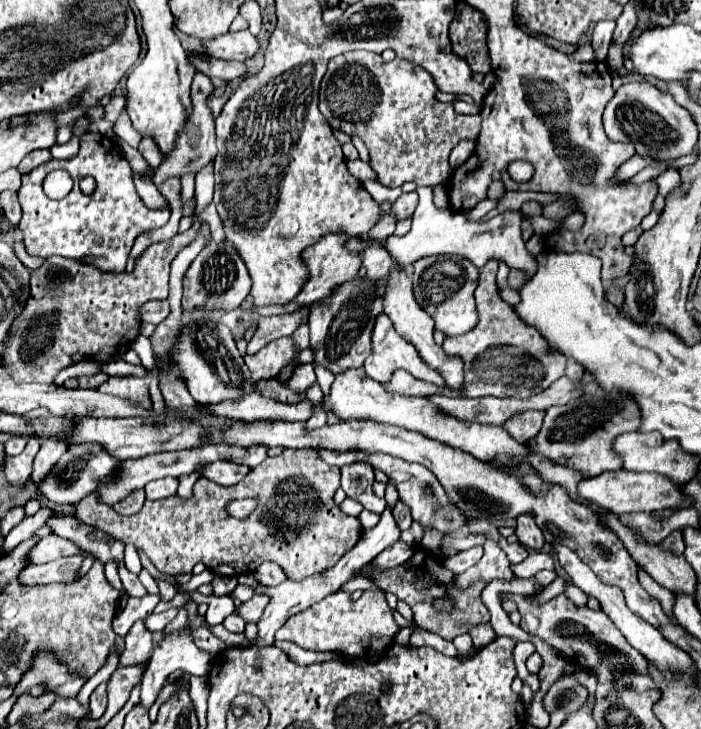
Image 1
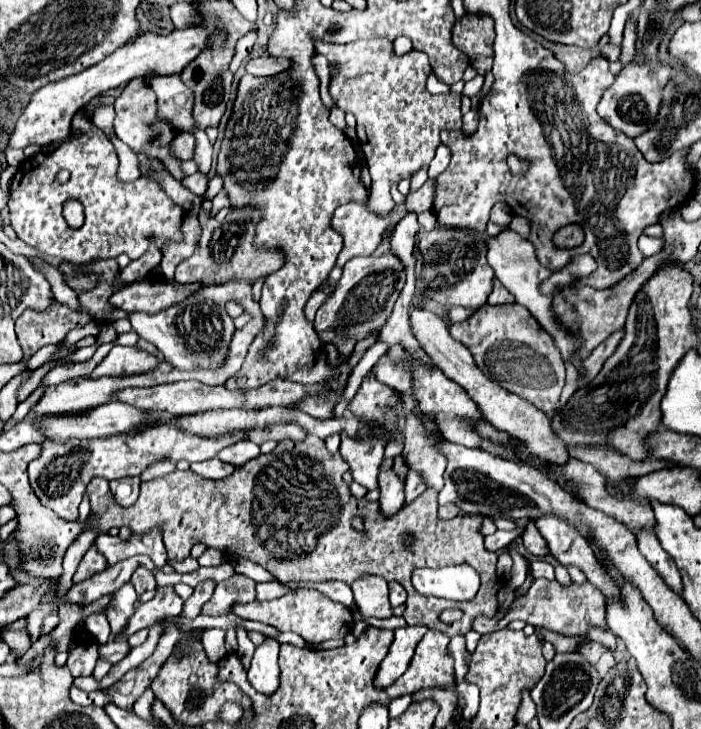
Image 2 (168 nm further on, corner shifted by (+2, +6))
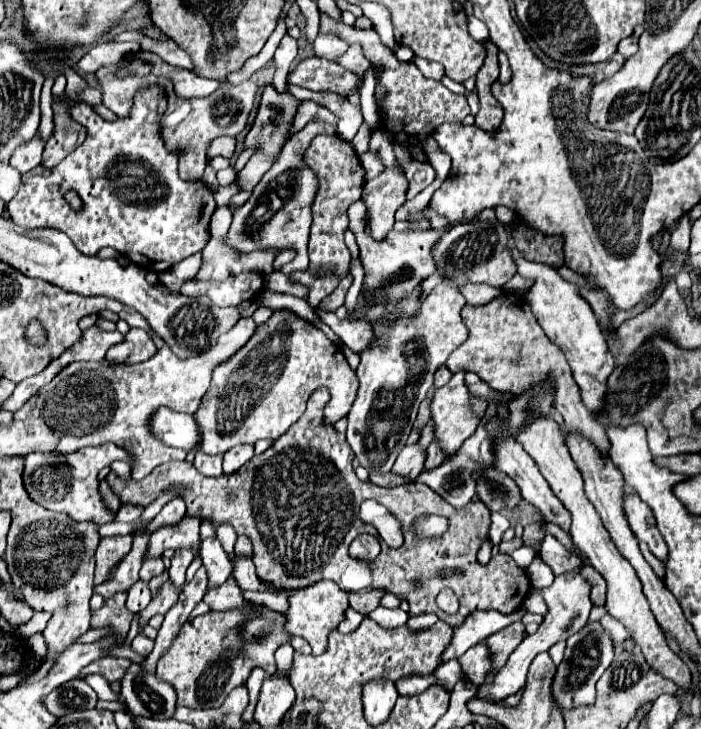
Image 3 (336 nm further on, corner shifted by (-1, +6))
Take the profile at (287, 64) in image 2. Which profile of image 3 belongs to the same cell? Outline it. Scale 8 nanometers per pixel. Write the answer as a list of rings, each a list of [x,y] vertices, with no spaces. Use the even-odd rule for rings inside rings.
[[[304,58],[298,62],[298,66],[288,72],[286,82],[296,84],[302,88],[310,88],[314,92],[342,92],[348,94],[356,86],[356,76],[342,68],[336,62],[328,62],[322,58]]]

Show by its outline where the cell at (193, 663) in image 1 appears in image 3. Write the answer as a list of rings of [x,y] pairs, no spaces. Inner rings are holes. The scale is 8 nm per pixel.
[[[216,538],[204,540],[200,556],[202,556],[202,564],[208,572],[208,588],[224,584],[228,580],[228,576],[232,574],[232,564],[228,560],[228,554],[220,546],[220,542]]]

